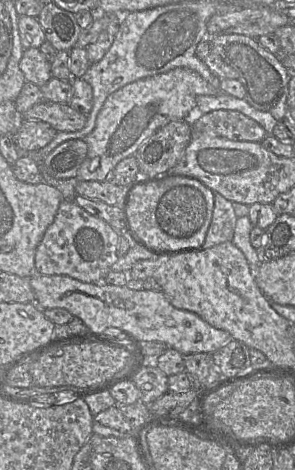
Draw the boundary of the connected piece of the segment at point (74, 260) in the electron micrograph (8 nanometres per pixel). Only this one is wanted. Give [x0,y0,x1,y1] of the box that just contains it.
[36,199,120,283]

